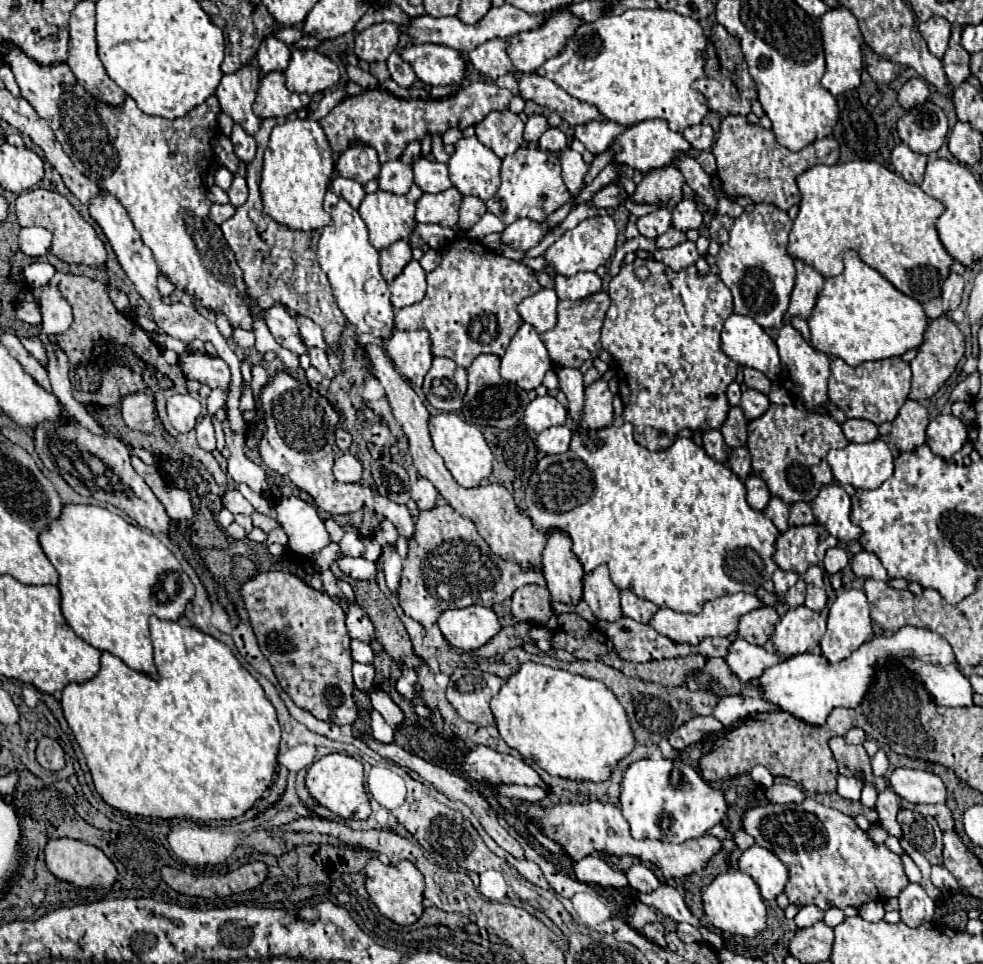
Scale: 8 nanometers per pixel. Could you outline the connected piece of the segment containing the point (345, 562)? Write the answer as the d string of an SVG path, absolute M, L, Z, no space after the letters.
M341 557L337 559L339 569L351 577L351 579L365 579L365 581L375 581L375 563L363 559L363 557Z

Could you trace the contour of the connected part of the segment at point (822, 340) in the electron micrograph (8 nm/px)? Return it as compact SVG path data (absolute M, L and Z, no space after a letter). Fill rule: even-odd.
M847 251L843 263L843 273L825 281L807 321L811 345L821 353L841 357L849 365L879 361L903 355L909 349L919 349L929 323L923 305L895 289L879 271L863 263L855 251Z

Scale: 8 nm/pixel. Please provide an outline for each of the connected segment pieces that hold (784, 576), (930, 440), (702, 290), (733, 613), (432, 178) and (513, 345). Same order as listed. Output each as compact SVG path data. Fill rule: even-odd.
M777 569L775 573L773 573L773 585L775 585L775 589L773 589L773 595L775 595L775 611L779 613L779 617L789 609L785 603L783 603L783 597L785 597L785 593L787 593L787 589L789 587L793 587L795 583L797 583L797 579L799 579L799 575L797 573L793 573L793 571L781 571L781 569Z
M951 413L937 415L927 427L927 445L935 455L943 459L953 457L965 445L965 441L967 441L965 425Z
M635 259L633 269L629 269L627 263L619 275L611 279L609 297L611 307L601 329L601 345L617 365L619 395L625 405L621 417L635 427L635 441L651 451L663 451L675 443L681 429L719 429L729 413L725 391L737 375L737 363L721 351L719 341L723 323L733 313L731 291L723 285L719 275L709 273L699 277L693 265L673 271L655 259ZM637 267L647 267L649 277L639 279L635 275Z
M735 593L735 595L723 595L717 597L715 601L707 601L703 611L699 615L685 615L685 613L677 613L673 609L659 609L655 613L655 617L651 619L651 627L661 633L663 637L669 637L677 643L689 643L689 645L697 645L707 637L729 637L731 633L737 631L737 623L739 617L743 617L745 613L759 609L763 603L761 599L757 599L755 593Z
M421 157L415 163L413 173L415 173L415 185L419 185L423 193L441 193L453 185L449 181L445 163L437 163L437 161L429 161Z
M523 323L501 357L501 377L531 391L541 385L549 369L553 369L553 363L541 337L529 323Z

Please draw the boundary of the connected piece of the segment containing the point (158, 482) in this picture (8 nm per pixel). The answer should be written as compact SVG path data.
M127 447L131 453L131 465L137 471L137 475L141 475L145 479L145 483L151 487L151 491L157 495L157 499L165 505L169 517L173 521L187 521L193 517L193 505L189 499L189 493L183 489L171 489L163 483L157 467L149 467L145 465L137 455L133 455L131 447Z

